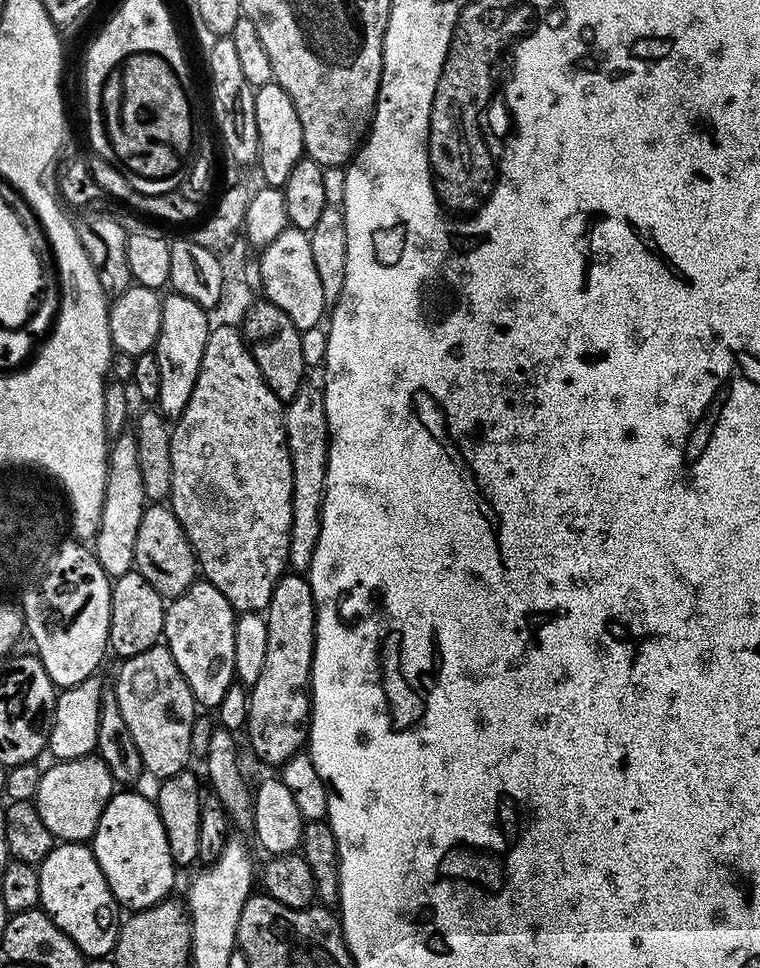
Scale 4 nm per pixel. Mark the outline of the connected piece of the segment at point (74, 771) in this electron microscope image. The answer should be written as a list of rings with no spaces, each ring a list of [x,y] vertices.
[[[99,755],[83,756],[77,760],[52,762],[40,773],[38,794],[34,801],[38,818],[46,830],[60,842],[88,842],[98,830],[98,818],[114,795],[114,781],[106,762]]]

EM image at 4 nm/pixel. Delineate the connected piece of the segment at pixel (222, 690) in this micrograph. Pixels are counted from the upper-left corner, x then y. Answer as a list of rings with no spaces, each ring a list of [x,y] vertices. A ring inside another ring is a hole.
[[[203,578],[197,579],[167,605],[162,640],[174,662],[178,662],[178,670],[182,670],[182,678],[186,678],[201,709],[216,710],[234,683],[234,626],[237,615],[230,602],[226,602],[222,590]]]

